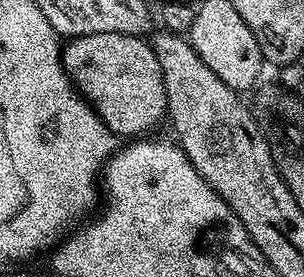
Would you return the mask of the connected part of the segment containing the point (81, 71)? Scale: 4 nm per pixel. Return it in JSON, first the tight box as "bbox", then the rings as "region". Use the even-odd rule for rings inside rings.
{"bbox":[62,32,166,138],"region":[[[119,32],[108,34],[88,34],[75,36],[65,41],[62,49],[62,65],[75,88],[97,112],[108,130],[119,138],[138,138],[158,119],[166,116],[166,95],[164,94],[164,74],[156,58],[153,47],[141,36],[125,36]]]}

